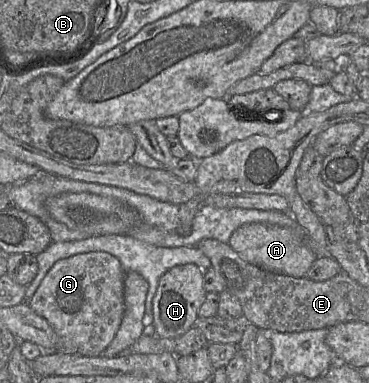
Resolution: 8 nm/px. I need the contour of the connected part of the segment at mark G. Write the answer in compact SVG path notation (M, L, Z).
M89 252L56 261L30 300L31 309L48 321L58 337L56 352L97 357L114 339L123 319L126 271L113 255Z

